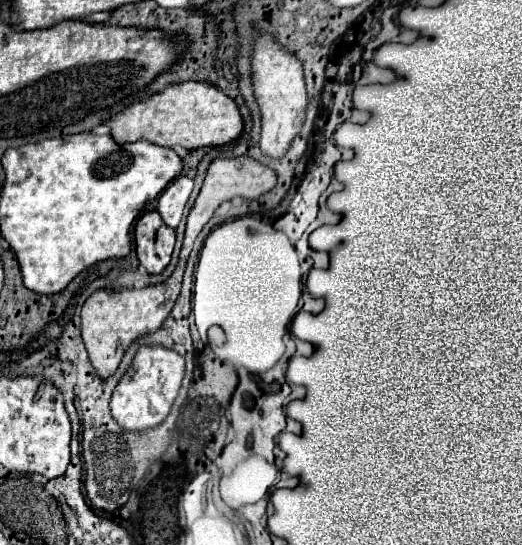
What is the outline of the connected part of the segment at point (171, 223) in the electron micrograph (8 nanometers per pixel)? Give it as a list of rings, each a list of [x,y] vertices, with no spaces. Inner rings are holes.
[[[180,175],[158,197],[158,207],[156,209],[158,209],[160,217],[164,219],[164,223],[168,227],[172,227],[172,229],[178,227],[178,223],[182,219],[182,213],[184,213],[184,207],[186,207],[186,201],[192,193],[192,185],[194,183],[192,183],[190,177]]]

